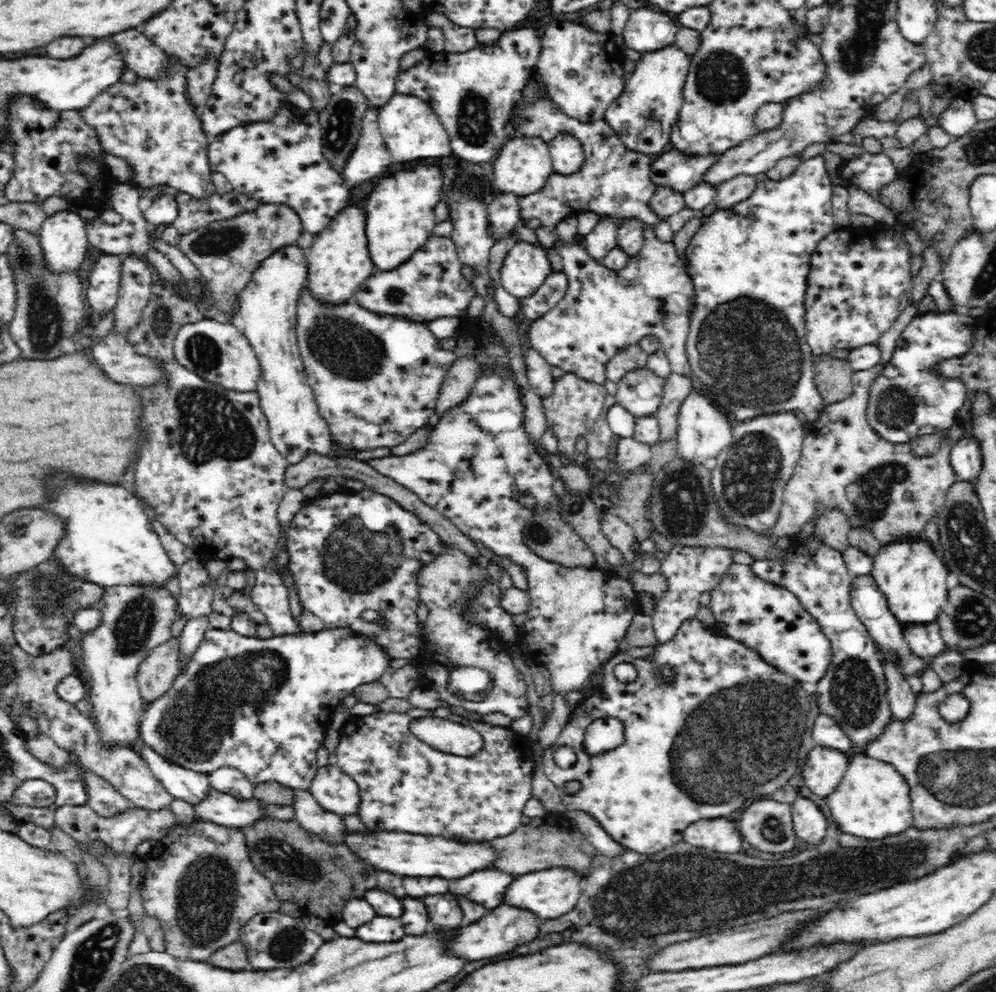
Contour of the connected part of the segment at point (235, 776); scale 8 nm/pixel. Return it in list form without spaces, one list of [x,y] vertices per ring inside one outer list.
[[[234,768],[216,769],[208,773],[211,787],[216,791],[224,792],[238,800],[254,798],[254,784],[246,778],[245,774]]]

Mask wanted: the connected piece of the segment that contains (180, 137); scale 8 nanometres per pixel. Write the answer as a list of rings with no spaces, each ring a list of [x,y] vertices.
[[[172,57],[168,76],[162,80],[139,78],[135,85],[112,84],[82,109],[83,122],[98,134],[105,154],[122,158],[131,166],[130,184],[137,188],[165,185],[194,197],[215,192],[208,157],[210,136],[202,129],[199,113],[187,94],[188,68]]]

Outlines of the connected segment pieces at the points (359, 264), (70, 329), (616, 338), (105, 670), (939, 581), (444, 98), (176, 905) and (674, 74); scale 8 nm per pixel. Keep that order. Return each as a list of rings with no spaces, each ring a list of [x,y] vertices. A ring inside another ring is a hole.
[[[349,202],[333,218],[324,231],[314,234],[313,243],[304,250],[307,260],[307,286],[320,303],[338,307],[353,299],[365,280],[376,274],[374,263],[367,252],[366,211],[364,202]]]
[[[14,230],[7,258],[10,258],[17,288],[16,311],[8,331],[20,348],[19,359],[55,360],[76,353],[79,344],[74,334],[85,324],[85,302],[80,296],[78,276],[69,272],[52,273],[46,265],[38,236],[30,236],[26,231]]]
[[[646,230],[644,246],[636,256],[628,258],[627,265],[618,272],[608,269],[602,261],[592,257],[581,248],[582,236],[576,234],[570,241],[560,245],[557,251],[562,257],[563,270],[567,285],[562,300],[542,314],[539,319],[529,321],[530,344],[534,351],[545,358],[552,367],[560,367],[566,373],[574,373],[584,380],[596,384],[606,382],[606,366],[623,348],[636,345],[642,338],[653,336],[661,346],[662,352],[670,363],[672,372],[692,378],[691,365],[688,364],[686,338],[691,328],[692,311],[695,309],[694,289],[686,272],[685,259],[680,257],[672,239],[662,241]]]
[[[118,585],[106,587],[101,599],[97,602],[102,621],[98,628],[82,636],[82,654],[87,666],[87,674],[91,680],[88,684],[87,699],[92,707],[88,714],[94,721],[94,727],[102,745],[124,745],[126,748],[137,749],[141,745],[141,732],[139,724],[144,714],[144,699],[138,690],[136,674],[141,660],[159,644],[165,643],[170,638],[170,624],[176,620],[174,616],[174,600],[168,590],[152,588],[152,586]]]
[[[924,533],[914,540],[906,538],[881,544],[873,556],[873,570],[870,575],[878,583],[879,590],[886,595],[887,606],[902,626],[936,621],[948,598],[946,578],[949,569],[943,557],[938,555],[932,543],[924,537]]]
[[[524,27],[502,31],[497,41],[478,43],[468,52],[427,52],[424,60],[406,71],[400,70],[396,93],[416,96],[432,107],[449,134],[451,150],[456,156],[474,164],[492,163],[507,141],[505,126],[514,101],[520,100],[523,84],[537,63],[540,38],[535,37],[534,29]]]
[[[195,818],[185,827],[175,824],[168,836],[158,840],[154,849],[143,857],[143,863],[145,873],[140,890],[143,908],[147,915],[158,918],[166,939],[165,951],[178,958],[208,962],[216,950],[239,942],[239,933],[252,917],[280,911],[282,902],[275,895],[270,879],[254,866],[242,828],[226,827],[202,818]]]
[[[674,43],[641,53],[635,60],[635,70],[626,76],[625,90],[604,114],[606,124],[624,146],[644,154],[662,154],[669,148],[671,128],[678,120],[684,101],[684,84],[690,62],[691,55]]]

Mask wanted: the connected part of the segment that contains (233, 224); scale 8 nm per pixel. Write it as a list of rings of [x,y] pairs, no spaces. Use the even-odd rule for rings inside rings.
[[[261,204],[255,211],[217,220],[204,228],[181,235],[178,247],[185,252],[211,289],[215,303],[223,310],[224,321],[233,321],[234,296],[238,296],[254,274],[254,270],[271,253],[286,245],[294,245],[303,233],[301,217],[286,204]]]

